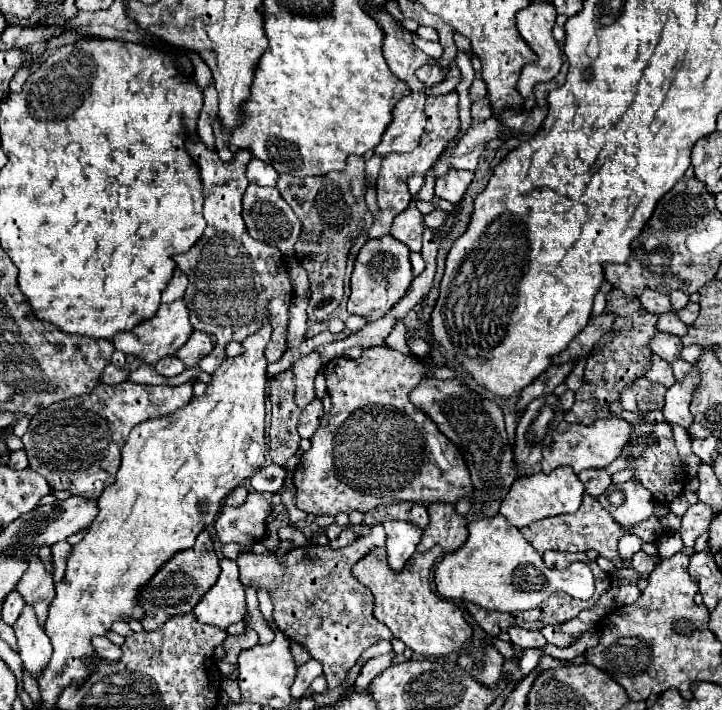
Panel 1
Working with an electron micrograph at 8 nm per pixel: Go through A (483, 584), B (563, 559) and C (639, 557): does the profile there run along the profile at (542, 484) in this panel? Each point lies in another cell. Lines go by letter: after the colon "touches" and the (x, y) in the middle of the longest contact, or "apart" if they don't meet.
A: touches (509, 521)
B: apart
C: apart

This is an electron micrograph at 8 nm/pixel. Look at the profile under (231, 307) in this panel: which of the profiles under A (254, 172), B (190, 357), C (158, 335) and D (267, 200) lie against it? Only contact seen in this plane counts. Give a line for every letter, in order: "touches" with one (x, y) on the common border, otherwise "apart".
A: touches (245, 170)
B: touches (202, 331)
C: touches (188, 314)
D: touches (251, 235)

